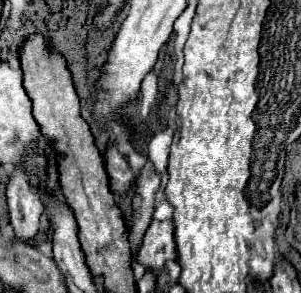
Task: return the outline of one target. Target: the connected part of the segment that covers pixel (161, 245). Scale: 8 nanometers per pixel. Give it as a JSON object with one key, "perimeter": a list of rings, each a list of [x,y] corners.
{"perimeter":[[[172,219],[166,221],[152,221],[142,249],[136,255],[136,261],[142,263],[146,269],[160,271],[168,259],[176,259],[176,241],[174,241],[174,223]]]}

